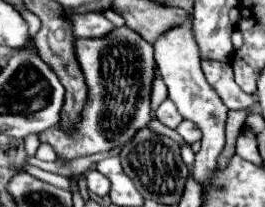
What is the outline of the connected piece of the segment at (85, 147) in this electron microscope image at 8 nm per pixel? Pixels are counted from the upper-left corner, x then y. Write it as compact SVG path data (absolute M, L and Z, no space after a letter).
M119 26L103 38L75 38L75 58L87 84L87 102L81 110L81 120L73 130L63 130L55 124L41 132L41 142L49 142L63 162L123 146L153 118L149 100L157 66L153 60L153 46L137 32Z

